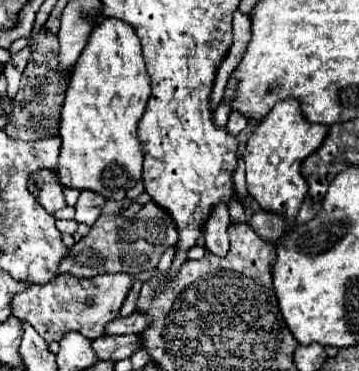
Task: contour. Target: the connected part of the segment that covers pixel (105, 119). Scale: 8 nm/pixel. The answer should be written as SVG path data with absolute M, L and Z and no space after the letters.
M104 18L102 24L96 24L86 48L82 50L66 90L62 118L60 118L60 164L58 176L62 186L94 190L104 194L110 200L124 200L126 192L140 180L142 176L142 148L136 134L138 122L146 110L146 102L150 98L150 78L146 74L146 66L142 60L142 48L136 32L118 18Z

